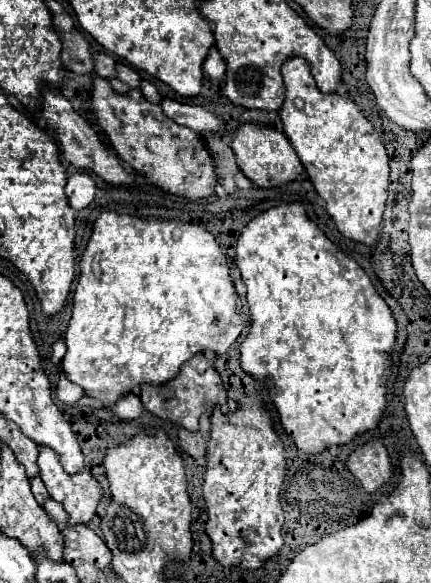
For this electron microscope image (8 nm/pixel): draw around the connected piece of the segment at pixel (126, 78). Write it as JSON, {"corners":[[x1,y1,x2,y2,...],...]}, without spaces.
{"corners":[[116,64,116,78,120,78,122,82,126,82,130,88,138,88,140,86,140,76,134,68,126,66,126,64]]}

